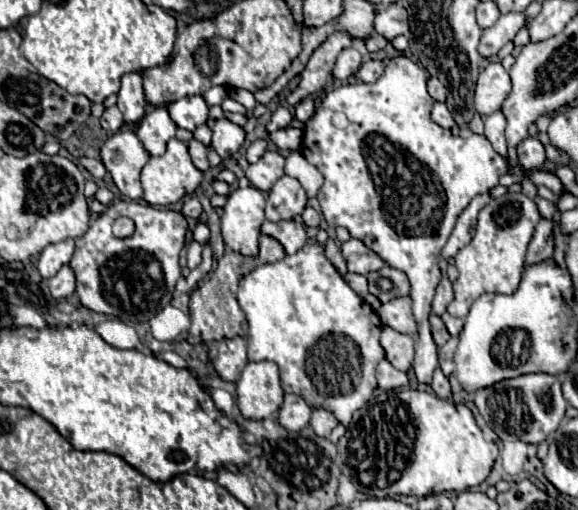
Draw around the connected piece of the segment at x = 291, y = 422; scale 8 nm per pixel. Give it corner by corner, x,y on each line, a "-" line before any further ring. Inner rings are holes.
286,394
284,404
280,408
278,422
286,430
302,430
302,426
306,426
310,422
310,414
312,414
312,408
306,404
306,400
302,396

